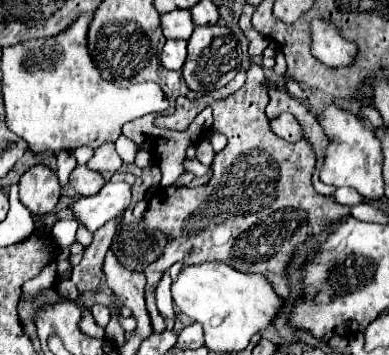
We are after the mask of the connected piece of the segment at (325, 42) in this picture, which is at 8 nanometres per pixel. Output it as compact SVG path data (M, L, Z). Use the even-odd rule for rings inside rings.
M323 18L311 20L311 54L329 68L351 66L357 58L357 44L345 40L337 26Z

